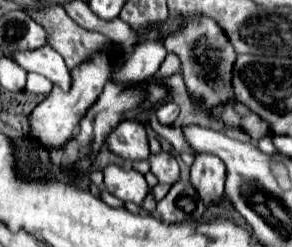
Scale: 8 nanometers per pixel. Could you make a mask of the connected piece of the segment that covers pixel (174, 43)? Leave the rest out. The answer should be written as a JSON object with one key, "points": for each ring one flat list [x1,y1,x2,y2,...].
{"points":[[195,18,191,22,185,22,181,30,175,36,163,40,163,44,167,44,167,52,175,52,181,58,181,72,191,98,203,98,205,104,211,108,233,100,231,64,235,62,237,54,227,36,211,18]]}

